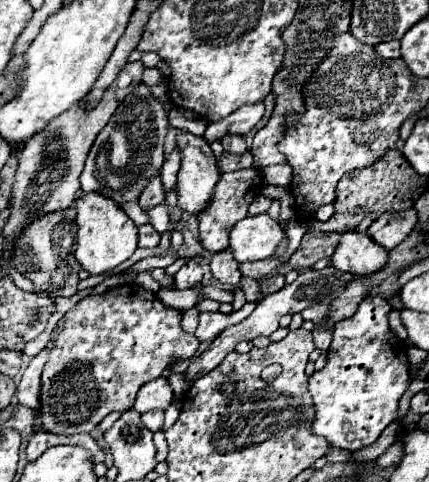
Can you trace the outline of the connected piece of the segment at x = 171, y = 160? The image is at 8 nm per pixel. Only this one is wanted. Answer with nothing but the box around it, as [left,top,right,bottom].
[161,146,181,190]

